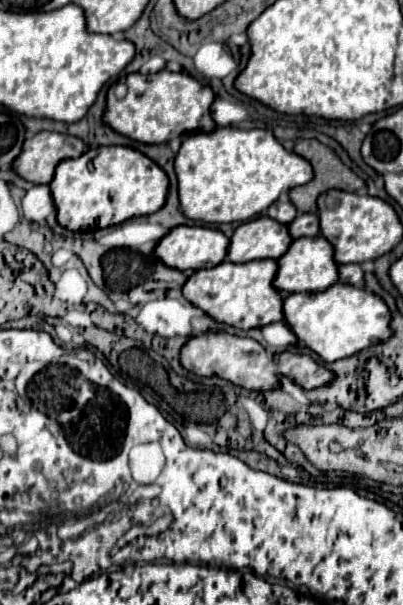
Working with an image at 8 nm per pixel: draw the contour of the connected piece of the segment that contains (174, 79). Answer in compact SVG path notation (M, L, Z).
M163 69L153 75L131 73L123 81L129 87L127 97L117 99L111 87L107 91L107 107L103 113L103 123L109 125L113 131L141 143L167 143L177 135L215 129L209 111L215 95L211 87L201 85L191 75L171 73Z

